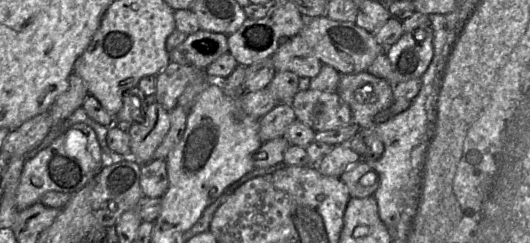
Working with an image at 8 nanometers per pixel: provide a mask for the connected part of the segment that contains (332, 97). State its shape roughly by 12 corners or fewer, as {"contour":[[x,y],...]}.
{"contour":[[299,90],[290,104],[316,132],[353,121],[337,92]]}

